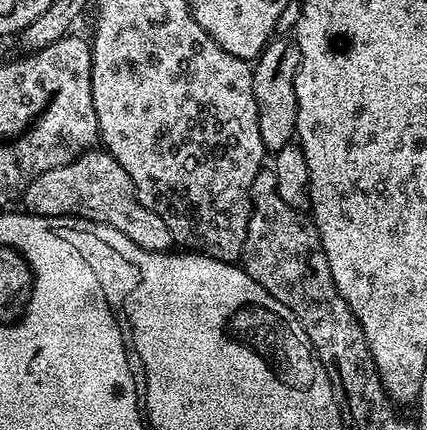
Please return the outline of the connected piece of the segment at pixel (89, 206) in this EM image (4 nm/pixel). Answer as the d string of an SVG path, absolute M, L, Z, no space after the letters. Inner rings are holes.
M89 150L69 161L69 165L41 173L23 188L22 198L24 212L45 217L70 215L74 220L87 219L90 223L109 225L109 229L117 229L117 233L125 233L133 245L146 251L172 250L173 240L165 221L161 221L153 209L145 209L145 205L137 201L129 173L125 173L125 169L121 169L118 161L106 150Z

